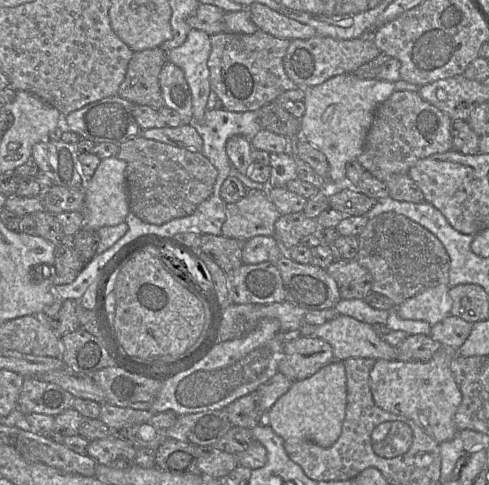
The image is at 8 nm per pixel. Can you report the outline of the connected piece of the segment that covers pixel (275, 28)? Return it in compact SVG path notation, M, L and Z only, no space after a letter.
M253 3L247 8L257 28L276 38L306 40L317 35L313 27L280 14L264 4Z

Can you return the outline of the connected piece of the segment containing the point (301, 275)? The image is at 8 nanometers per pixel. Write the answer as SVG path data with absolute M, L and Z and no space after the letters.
M283 254L276 263L282 277L285 301L309 311L335 307L341 297L334 279L325 269L304 265Z

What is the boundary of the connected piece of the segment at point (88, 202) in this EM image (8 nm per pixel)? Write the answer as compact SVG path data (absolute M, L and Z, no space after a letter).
M111 157L101 160L94 175L85 182L85 202L81 212L84 216L84 228L98 230L104 226L116 226L125 221L130 213L128 188L125 179L126 162Z

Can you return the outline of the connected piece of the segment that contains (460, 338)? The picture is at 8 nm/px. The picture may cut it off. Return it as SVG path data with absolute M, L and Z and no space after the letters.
M448 315L442 321L431 326L429 336L440 342L444 348L458 350L469 337L473 323Z

